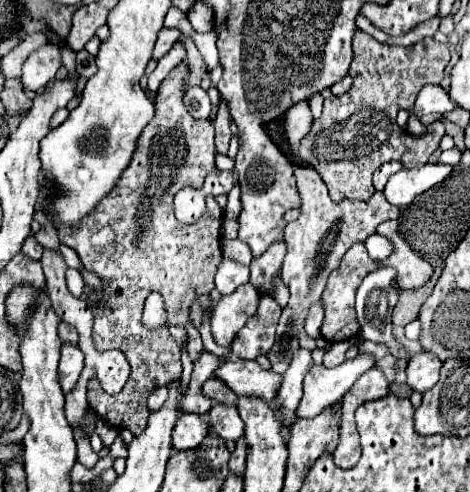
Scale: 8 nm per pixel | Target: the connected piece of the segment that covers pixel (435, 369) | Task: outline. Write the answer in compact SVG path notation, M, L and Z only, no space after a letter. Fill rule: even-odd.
M418 353L414 357L410 357L408 367L406 367L406 377L408 377L408 387L414 391L428 391L432 385L436 385L438 377L440 377L440 367L442 361L432 355L432 353Z

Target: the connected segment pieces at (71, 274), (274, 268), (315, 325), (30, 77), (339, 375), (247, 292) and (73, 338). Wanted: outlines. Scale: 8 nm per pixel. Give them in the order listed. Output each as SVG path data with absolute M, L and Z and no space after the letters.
M68 268L66 271L66 282L72 295L80 297L85 287L85 283L80 272L77 269Z
M274 243L262 257L252 259L250 263L250 283L260 293L272 293L272 281L280 275L280 267L286 255L284 243Z
M316 301L316 305L312 305L312 307L310 307L308 317L306 317L306 323L304 323L306 333L308 333L312 339L320 337L322 319L324 319L324 303L322 303L322 301Z
M46 43L26 59L22 67L22 85L28 87L30 91L40 91L42 87L46 87L48 81L54 79L60 67L62 67L60 47Z
M360 353L356 359L344 361L334 369L326 369L324 365L314 365L304 377L304 395L300 407L296 409L296 417L310 419L320 415L328 405L340 401L354 381L368 369L374 367L374 359L370 355Z
M250 285L238 287L232 295L220 297L212 313L212 337L218 345L230 347L234 335L256 313L260 293Z
M60 323L60 325L58 325L58 335L60 335L60 339L62 339L64 343L72 343L72 345L78 343L78 333L76 333L76 329L70 327L68 323Z

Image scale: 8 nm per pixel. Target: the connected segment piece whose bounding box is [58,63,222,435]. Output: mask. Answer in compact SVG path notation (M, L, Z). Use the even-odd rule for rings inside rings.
M180 63L176 69L172 69L172 71L170 71L170 75L162 81L162 85L160 85L160 89L158 89L158 95L156 95L156 115L154 115L152 123L148 123L148 127L144 127L144 131L140 133L140 139L138 139L138 145L136 145L134 157L132 157L130 165L124 169L124 175L120 175L120 183L116 183L116 187L112 187L112 191L108 191L108 195L104 197L104 201L100 201L100 203L92 209L92 213L88 213L88 217L80 219L80 223L74 223L72 227L64 227L64 223L60 223L60 229L58 229L60 243L64 243L64 245L72 247L72 249L78 253L78 257L80 257L82 265L84 265L86 269L90 269L90 271L98 273L98 275L100 275L100 279L104 281L104 297L100 299L98 307L94 309L92 339L94 339L96 349L98 349L98 351L118 349L118 351L122 351L122 353L126 355L126 359L128 359L128 363L130 363L130 377L128 377L128 381L126 381L126 385L122 387L122 391L120 391L120 393L116 393L116 395L108 395L108 393L102 389L100 381L98 381L98 379L92 379L92 381L88 383L88 403L90 403L90 407L96 411L96 415L98 415L102 421L106 421L106 423L114 425L116 429L130 429L134 435L140 435L140 433L144 431L144 427L146 427L148 413L150 413L150 411L148 411L148 407L146 407L146 397L150 395L150 391L152 391L152 389L156 389L156 387L160 387L160 385L166 385L166 383L170 383L170 381L174 381L174 379L180 379L180 375L182 375L180 345L178 345L178 343L174 341L174 337L168 333L168 325L184 325L184 323L188 321L190 305L194 303L194 299L198 299L200 295L208 295L208 293L210 293L210 289L214 287L216 267L218 267L218 261L222 259L222 251L220 251L220 225L222 225L222 209L220 209L220 205L216 203L216 199L214 199L214 197L206 197L206 211L204 211L204 215L202 215L202 217L200 217L194 225L182 225L182 223L174 217L174 203L172 203L174 193L178 193L182 187L194 187L194 189L200 189L200 187L202 187L202 183L204 183L204 177L216 169L216 165L214 165L214 155L216 155L216 147L214 147L214 127L212 127L212 121L206 121L206 119L200 119L200 121L198 121L198 119L192 119L192 117L190 117L190 113L186 111L186 107L184 107L184 103L182 103L182 97L184 97L184 87L186 87L186 79L188 79L188 67L186 67L186 63ZM152 291L158 291L158 293L162 295L162 299L164 299L164 307L166 307L166 313L168 313L166 325L162 325L162 327L158 327L158 329L148 329L148 327L144 327L144 325L142 325L144 299L146 299Z

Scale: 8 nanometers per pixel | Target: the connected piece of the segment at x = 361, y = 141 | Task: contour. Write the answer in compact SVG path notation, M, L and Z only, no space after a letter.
M358 29L352 47L354 59L348 71L354 79L352 89L342 97L324 101L320 119L312 123L312 131L300 141L298 149L298 157L310 163L324 179L334 203L342 199L368 201L368 195L374 193L372 173L382 163L396 159L406 169L426 165L444 137L442 123L434 123L432 131L424 137L410 137L396 125L396 113L400 109L410 109L424 85L441 84L450 61L450 51L444 43L426 37L410 47L384 45Z

